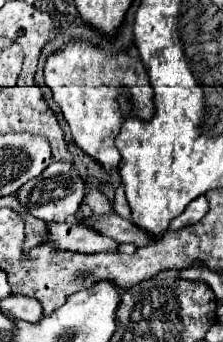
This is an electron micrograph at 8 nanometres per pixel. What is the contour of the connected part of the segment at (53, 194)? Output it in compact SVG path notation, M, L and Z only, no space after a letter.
M52 161L50 167L46 167L46 171L42 171L42 175L38 175L38 179L30 179L30 183L24 183L18 189L16 197L22 203L22 207L26 207L26 211L30 211L30 215L34 215L46 223L62 223L78 211L82 197L84 197L84 181L72 163Z

